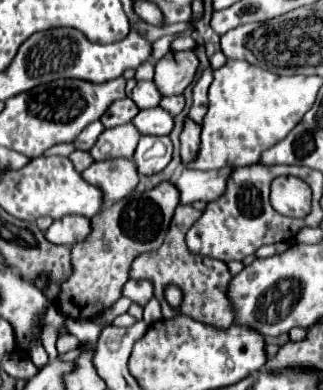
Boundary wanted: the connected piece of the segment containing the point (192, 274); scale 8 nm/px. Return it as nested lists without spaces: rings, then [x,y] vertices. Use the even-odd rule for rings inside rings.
[[[178,207],[172,217],[164,243],[156,251],[144,253],[134,261],[130,279],[150,279],[154,283],[154,295],[160,297],[160,301],[162,301],[164,319],[172,319],[176,315],[188,315],[194,321],[200,321],[204,325],[224,331],[232,325],[232,305],[228,305],[228,299],[226,299],[228,281],[232,279],[232,275],[224,261],[190,253],[186,247],[186,241],[184,241],[184,235],[192,227],[192,221],[196,221],[200,215],[202,213],[196,211],[194,207]],[[168,285],[176,285],[184,293],[184,301],[178,309],[172,309],[164,299],[164,289]]]

